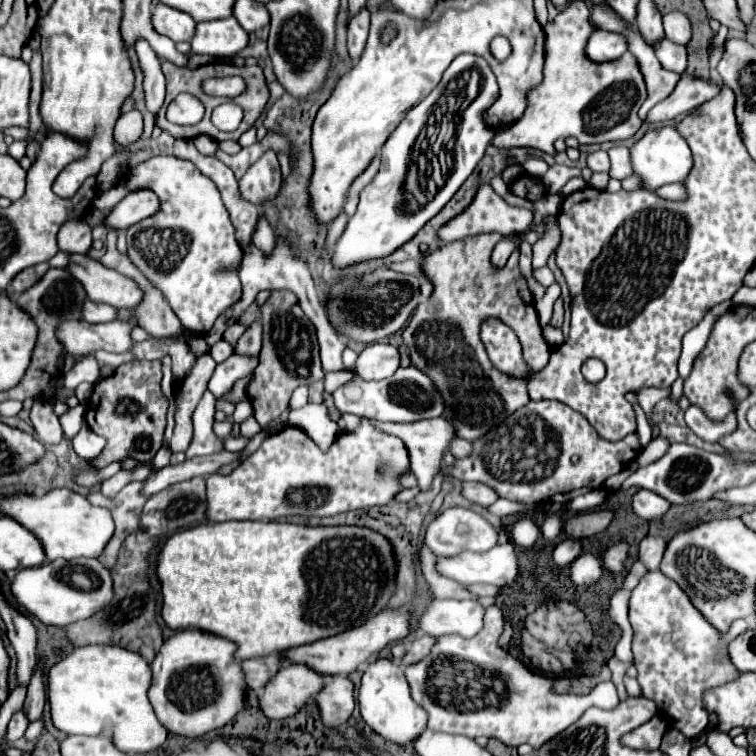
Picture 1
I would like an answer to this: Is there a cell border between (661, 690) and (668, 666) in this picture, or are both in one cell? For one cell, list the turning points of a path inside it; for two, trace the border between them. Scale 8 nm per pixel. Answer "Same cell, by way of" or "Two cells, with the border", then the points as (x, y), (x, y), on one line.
Same cell, by way of (671, 687)

